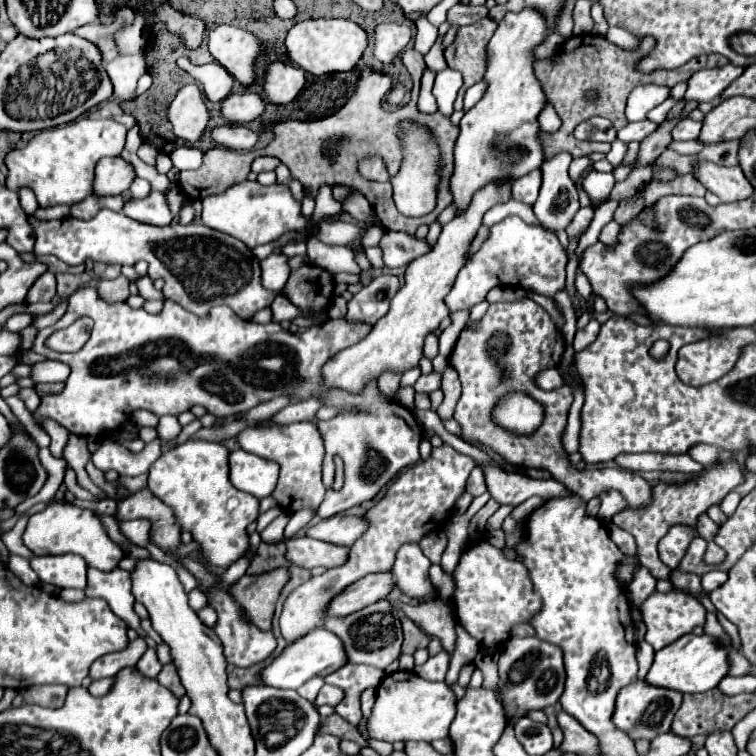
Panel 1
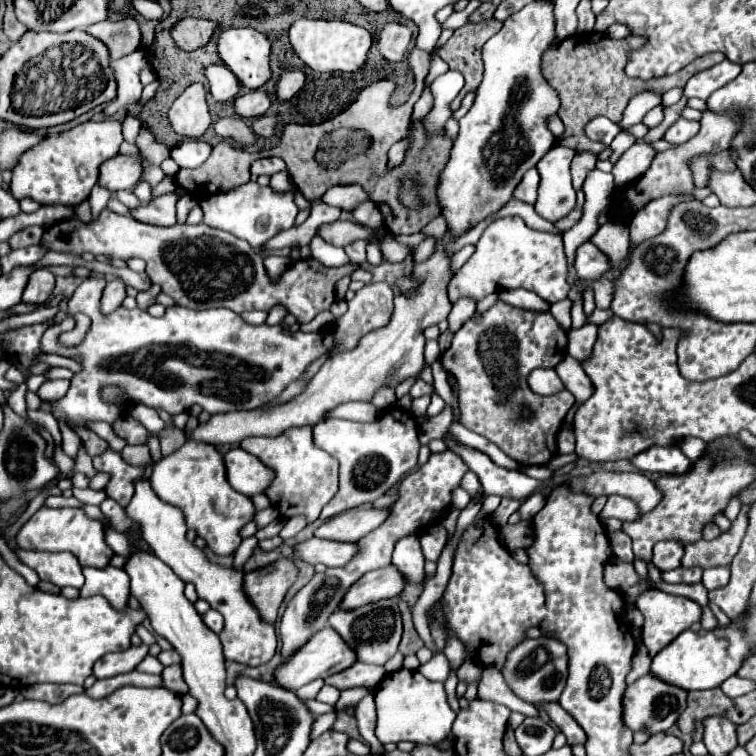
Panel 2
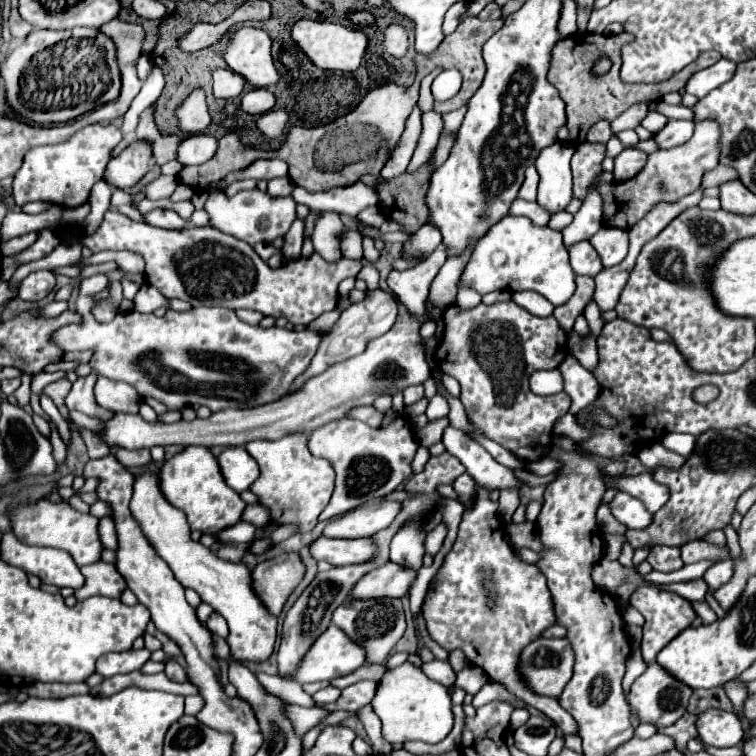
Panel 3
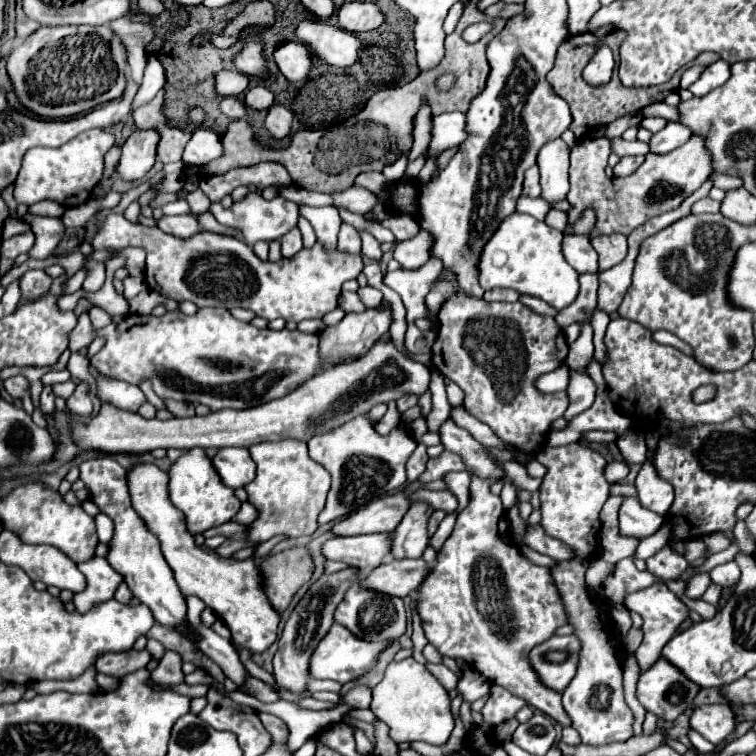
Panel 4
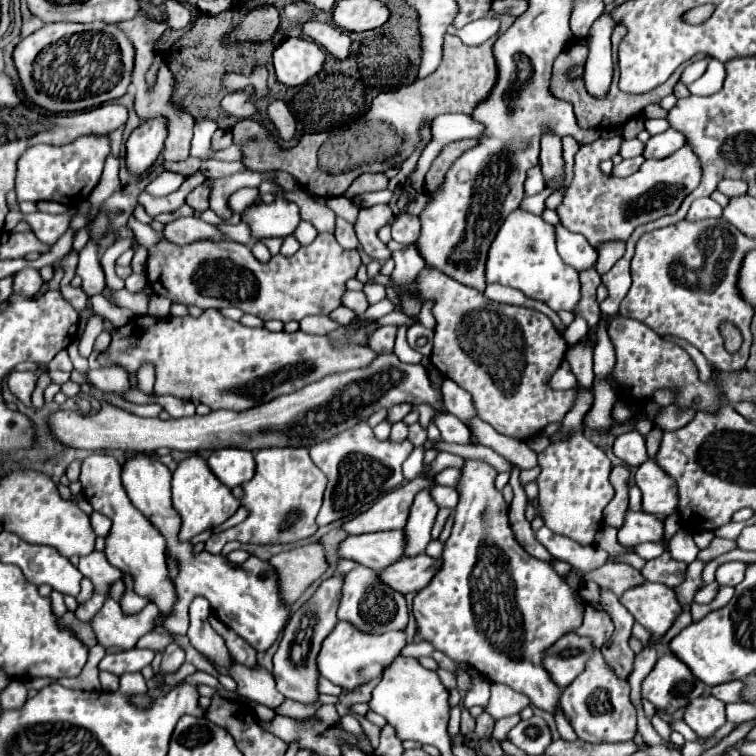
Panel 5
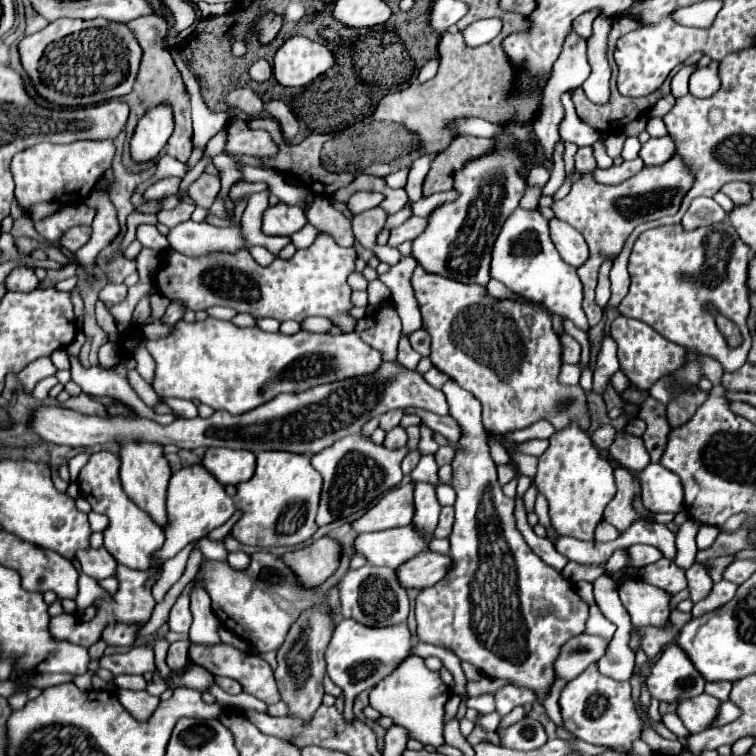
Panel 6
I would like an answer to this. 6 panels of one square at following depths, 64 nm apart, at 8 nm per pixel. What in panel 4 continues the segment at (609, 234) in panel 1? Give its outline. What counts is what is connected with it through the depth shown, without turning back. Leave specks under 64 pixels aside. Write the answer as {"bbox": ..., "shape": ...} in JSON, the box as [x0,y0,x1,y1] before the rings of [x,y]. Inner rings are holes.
{"bbox":[590,234,628,272],"shape":[[[602,234],[602,236],[594,236],[590,242],[600,256],[600,272],[616,266],[628,250],[624,234],[610,234],[610,236]]]}

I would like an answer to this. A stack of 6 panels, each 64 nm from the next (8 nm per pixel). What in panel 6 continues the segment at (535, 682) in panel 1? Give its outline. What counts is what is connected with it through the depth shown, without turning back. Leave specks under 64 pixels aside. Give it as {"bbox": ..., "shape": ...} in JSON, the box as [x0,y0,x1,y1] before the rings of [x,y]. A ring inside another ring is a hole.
{"bbox":[552,634,608,682],"shape":[[[578,634],[576,638],[570,638],[560,648],[560,654],[556,662],[552,664],[556,678],[570,682],[572,678],[580,676],[582,670],[586,670],[592,662],[604,656],[606,646],[608,646],[608,640],[598,638],[598,636]]]}

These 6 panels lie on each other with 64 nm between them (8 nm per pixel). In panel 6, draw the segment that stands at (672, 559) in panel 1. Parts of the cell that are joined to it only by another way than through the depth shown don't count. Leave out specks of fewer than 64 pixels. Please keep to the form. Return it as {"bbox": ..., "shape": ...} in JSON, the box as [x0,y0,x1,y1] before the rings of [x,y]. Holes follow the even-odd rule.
{"bbox":[640,558,686,594],"shape":[[[660,558],[654,564],[648,564],[640,570],[640,578],[652,586],[664,588],[670,594],[676,594],[686,588],[686,576],[680,566],[674,564],[674,560]]]}

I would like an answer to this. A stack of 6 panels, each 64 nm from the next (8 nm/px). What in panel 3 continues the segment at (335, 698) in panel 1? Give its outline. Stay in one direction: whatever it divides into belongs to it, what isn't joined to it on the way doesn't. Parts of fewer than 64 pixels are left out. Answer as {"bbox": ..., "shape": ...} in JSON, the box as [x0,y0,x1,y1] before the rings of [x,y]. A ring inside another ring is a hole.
{"bbox":[312,686,340,704],"shape":[[[326,686],[322,690],[318,690],[312,698],[318,702],[318,704],[330,704],[330,702],[336,702],[340,696],[340,690],[334,688],[334,686]]]}

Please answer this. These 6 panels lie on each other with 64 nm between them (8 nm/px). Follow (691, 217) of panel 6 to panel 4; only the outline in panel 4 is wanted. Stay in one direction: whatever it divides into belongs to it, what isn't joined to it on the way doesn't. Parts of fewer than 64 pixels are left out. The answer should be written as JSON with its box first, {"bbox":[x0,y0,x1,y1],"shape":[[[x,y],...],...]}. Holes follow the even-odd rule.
{"bbox":[692,198,720,214],"shape":[[[702,198],[692,206],[694,214],[704,214],[704,212],[720,212],[720,202],[712,200],[712,198]]]}

